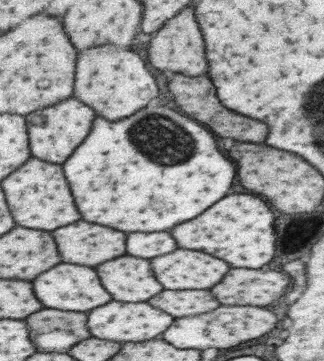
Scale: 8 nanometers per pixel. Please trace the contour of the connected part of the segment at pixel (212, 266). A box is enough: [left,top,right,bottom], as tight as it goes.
[151,250,228,290]

